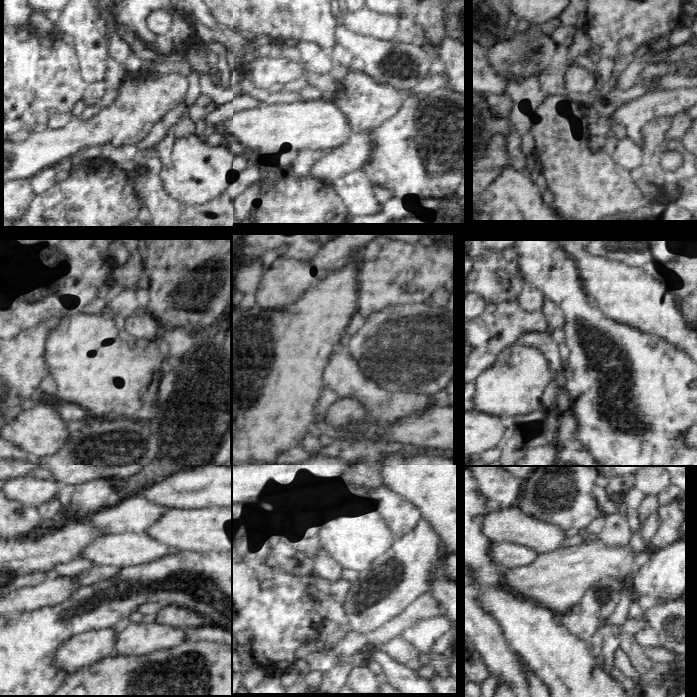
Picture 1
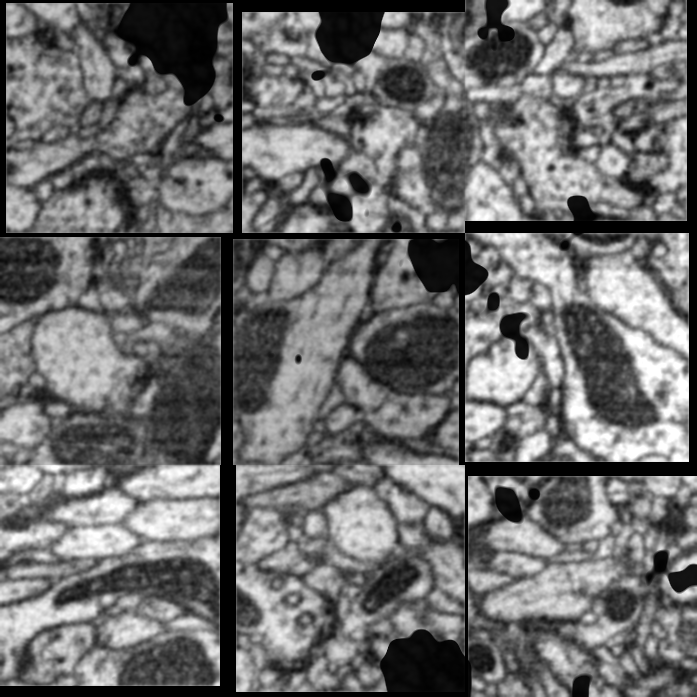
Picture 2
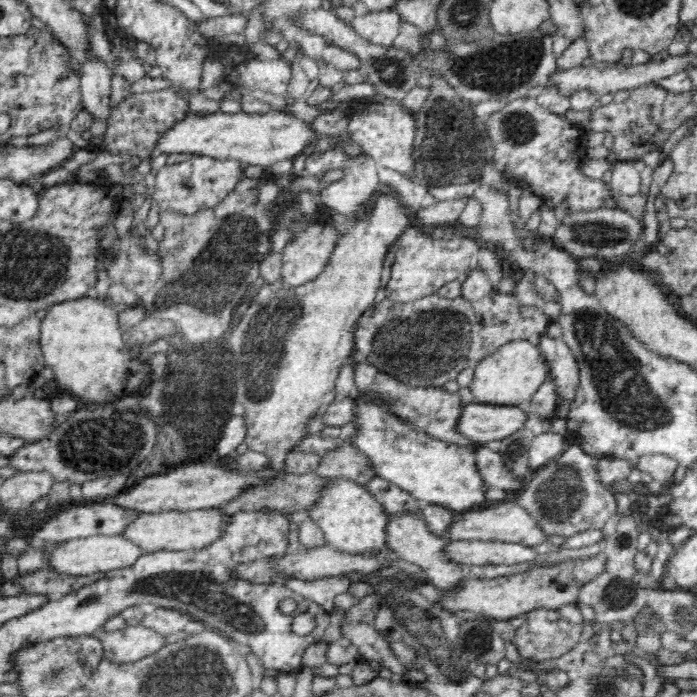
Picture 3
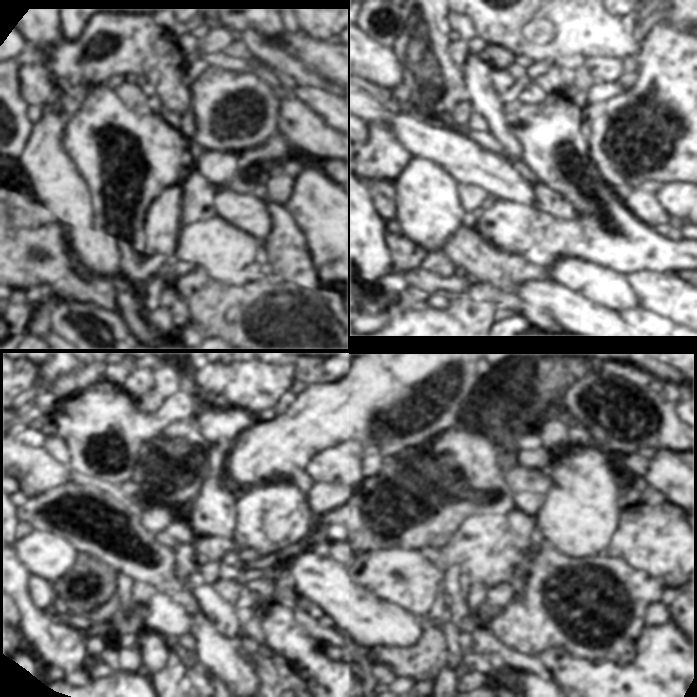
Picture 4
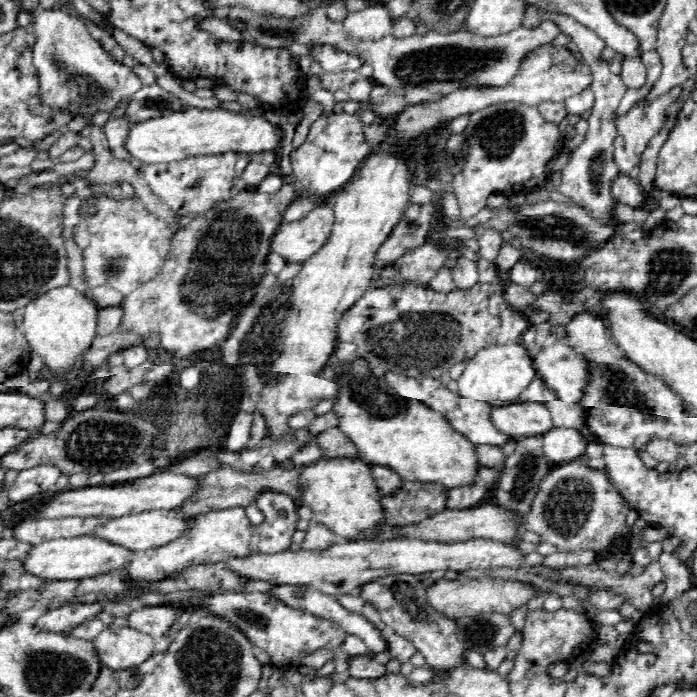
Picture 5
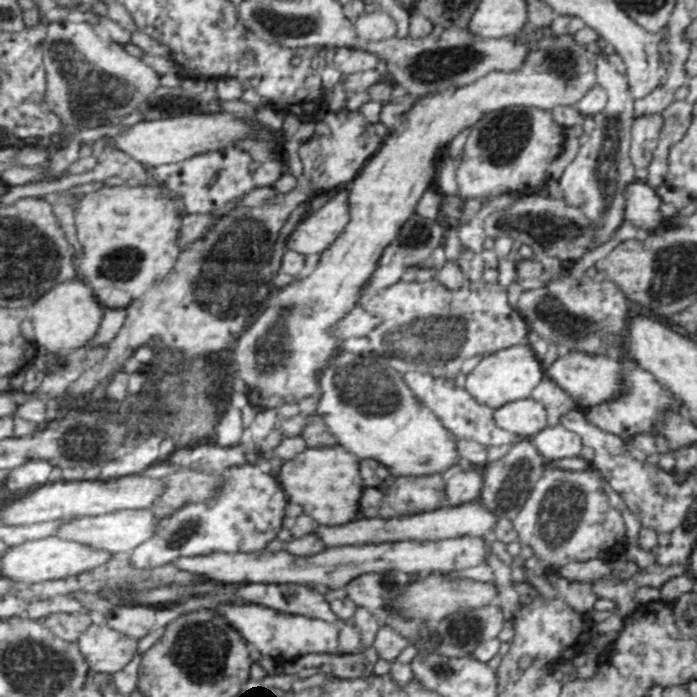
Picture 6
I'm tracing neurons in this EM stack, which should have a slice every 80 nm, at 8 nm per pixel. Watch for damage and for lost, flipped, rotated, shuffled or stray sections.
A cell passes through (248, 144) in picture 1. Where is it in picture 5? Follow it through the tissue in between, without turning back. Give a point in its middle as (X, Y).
(189, 133)

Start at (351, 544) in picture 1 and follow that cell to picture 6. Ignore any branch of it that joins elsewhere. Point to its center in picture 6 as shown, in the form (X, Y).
(327, 483)

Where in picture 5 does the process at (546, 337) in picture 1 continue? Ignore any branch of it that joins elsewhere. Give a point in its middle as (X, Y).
(565, 372)

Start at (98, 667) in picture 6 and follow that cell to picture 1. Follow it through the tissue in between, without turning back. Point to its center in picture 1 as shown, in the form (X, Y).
(138, 639)

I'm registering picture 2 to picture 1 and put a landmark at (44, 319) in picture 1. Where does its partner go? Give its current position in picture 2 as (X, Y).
(35, 316)

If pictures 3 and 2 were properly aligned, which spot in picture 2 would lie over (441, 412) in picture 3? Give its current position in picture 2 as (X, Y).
(435, 418)

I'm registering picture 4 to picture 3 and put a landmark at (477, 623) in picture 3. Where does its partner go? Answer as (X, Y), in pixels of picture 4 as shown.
(375, 32)

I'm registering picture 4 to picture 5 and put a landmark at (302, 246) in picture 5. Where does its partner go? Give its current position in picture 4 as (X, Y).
(339, 462)

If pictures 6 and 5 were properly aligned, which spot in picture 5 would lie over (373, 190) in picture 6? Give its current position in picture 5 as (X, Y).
(363, 190)

